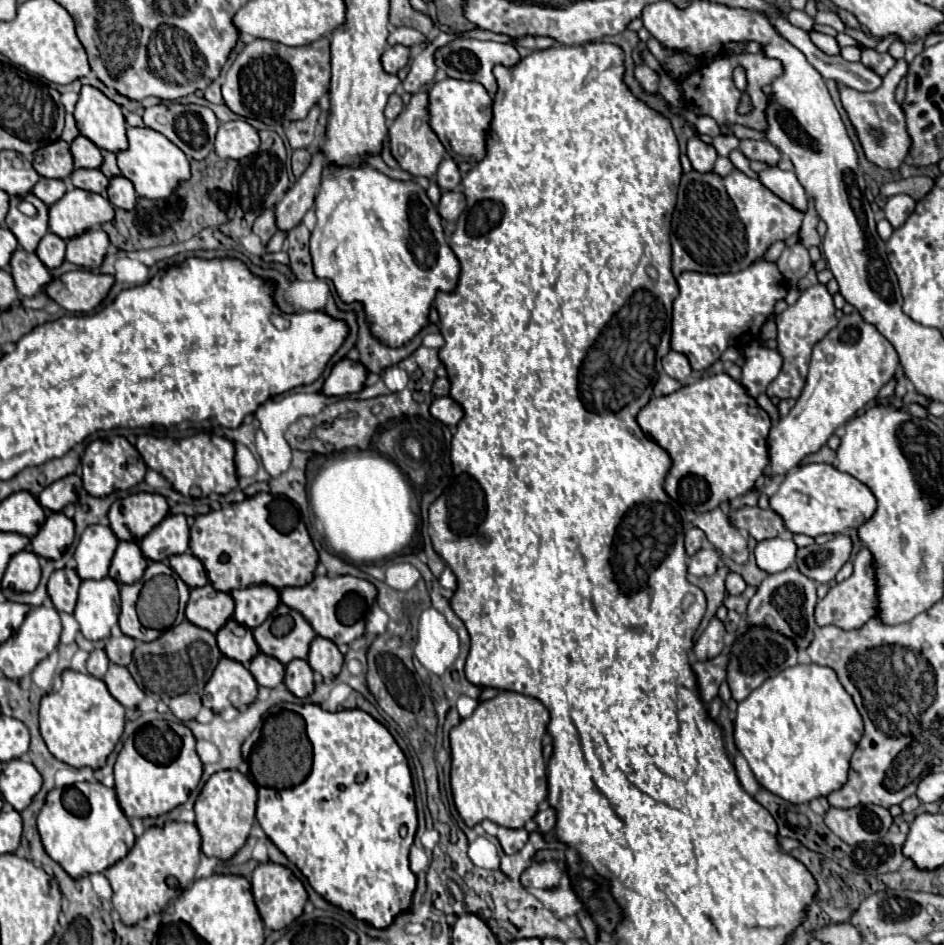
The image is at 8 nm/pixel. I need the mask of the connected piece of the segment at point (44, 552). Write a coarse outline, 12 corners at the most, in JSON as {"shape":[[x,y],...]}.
{"shape":[[63,512],[47,516],[31,550],[59,560],[75,536]]}

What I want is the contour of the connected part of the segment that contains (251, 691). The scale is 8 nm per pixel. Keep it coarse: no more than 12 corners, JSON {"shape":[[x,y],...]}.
{"shape":[[221,658],[201,700],[213,712],[249,706],[257,682],[241,664]]}

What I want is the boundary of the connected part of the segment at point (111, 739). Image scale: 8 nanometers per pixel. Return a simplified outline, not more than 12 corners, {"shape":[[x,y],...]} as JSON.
{"shape":[[65,670],[41,700],[41,736],[57,760],[99,770],[125,708],[105,682]]}

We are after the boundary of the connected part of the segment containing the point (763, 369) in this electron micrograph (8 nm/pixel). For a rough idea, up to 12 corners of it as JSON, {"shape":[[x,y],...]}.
{"shape":[[761,342],[743,350],[741,384],[757,398],[781,372],[783,358]]}

